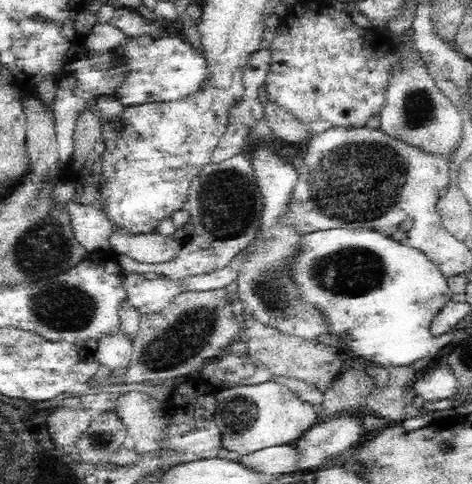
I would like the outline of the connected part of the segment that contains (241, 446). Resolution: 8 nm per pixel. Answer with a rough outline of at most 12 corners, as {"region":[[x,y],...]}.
{"region":[[274,381],[219,388],[222,447],[294,446],[320,406]]}

